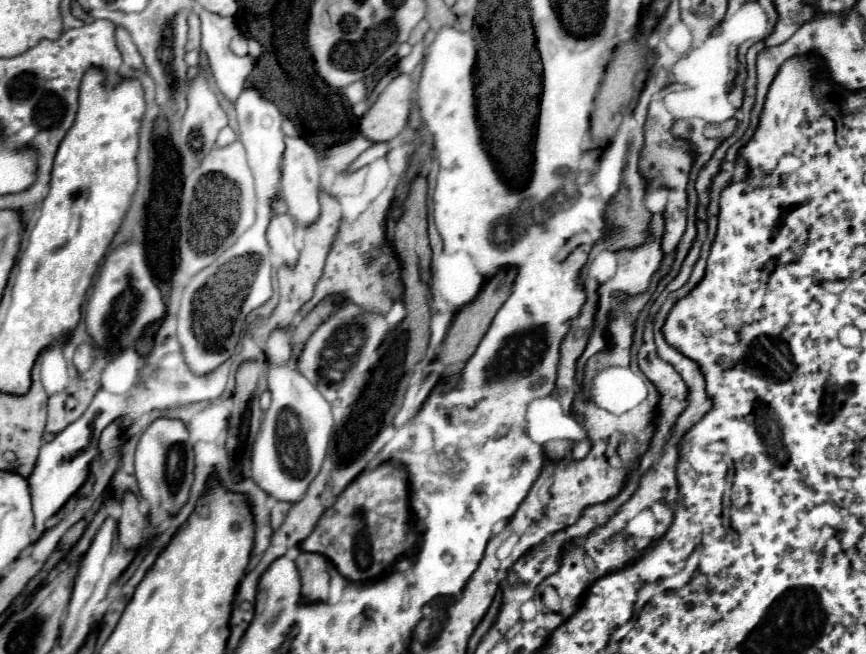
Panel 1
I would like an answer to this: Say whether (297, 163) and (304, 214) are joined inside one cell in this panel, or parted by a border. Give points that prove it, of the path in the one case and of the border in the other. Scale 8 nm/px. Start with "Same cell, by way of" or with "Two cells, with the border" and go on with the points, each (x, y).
Same cell, by way of (299, 189)

